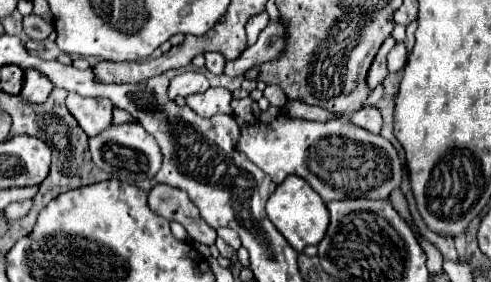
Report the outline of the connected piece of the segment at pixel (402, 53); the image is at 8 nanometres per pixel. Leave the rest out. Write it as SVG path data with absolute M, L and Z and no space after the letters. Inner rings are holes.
M399 43L395 45L395 49L392 49L387 56L387 65L389 73L397 72L403 68L403 61L407 59L407 51L405 51L405 45Z

